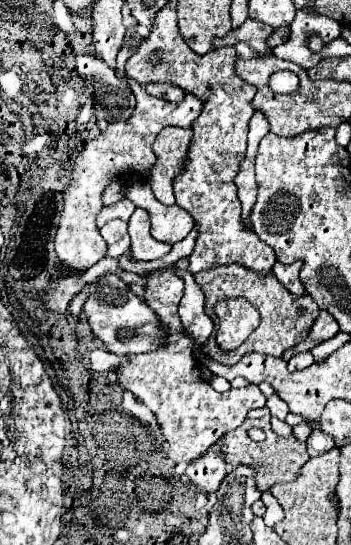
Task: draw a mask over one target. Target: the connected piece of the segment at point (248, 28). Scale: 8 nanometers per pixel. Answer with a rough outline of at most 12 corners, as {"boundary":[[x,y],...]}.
{"boundary":[[248,18],[214,48],[246,42],[258,54],[272,54],[268,38],[274,28]]}

